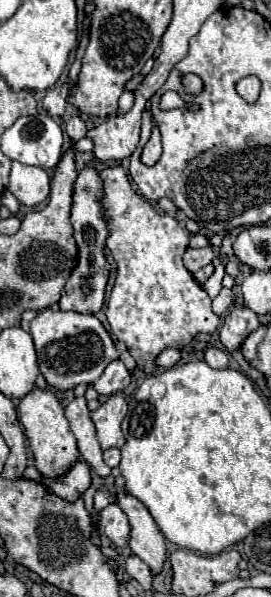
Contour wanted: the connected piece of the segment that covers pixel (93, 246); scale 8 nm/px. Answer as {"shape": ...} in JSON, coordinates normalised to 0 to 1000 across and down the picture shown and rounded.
{"shape":[[[310,280],[280,303],[273,303],[273,327],[266,327],[266,380],[273,380],[273,404],[288,414],[288,441],[258,461],[258,467],[236,477],[236,491],[221,497],[221,518],[229,521],[280,521],[280,524],[362,524],[384,511],[384,484],[406,464],[406,444],[384,424],[391,397],[406,394],[391,363],[391,347],[376,343],[376,300],[347,280]]]}

